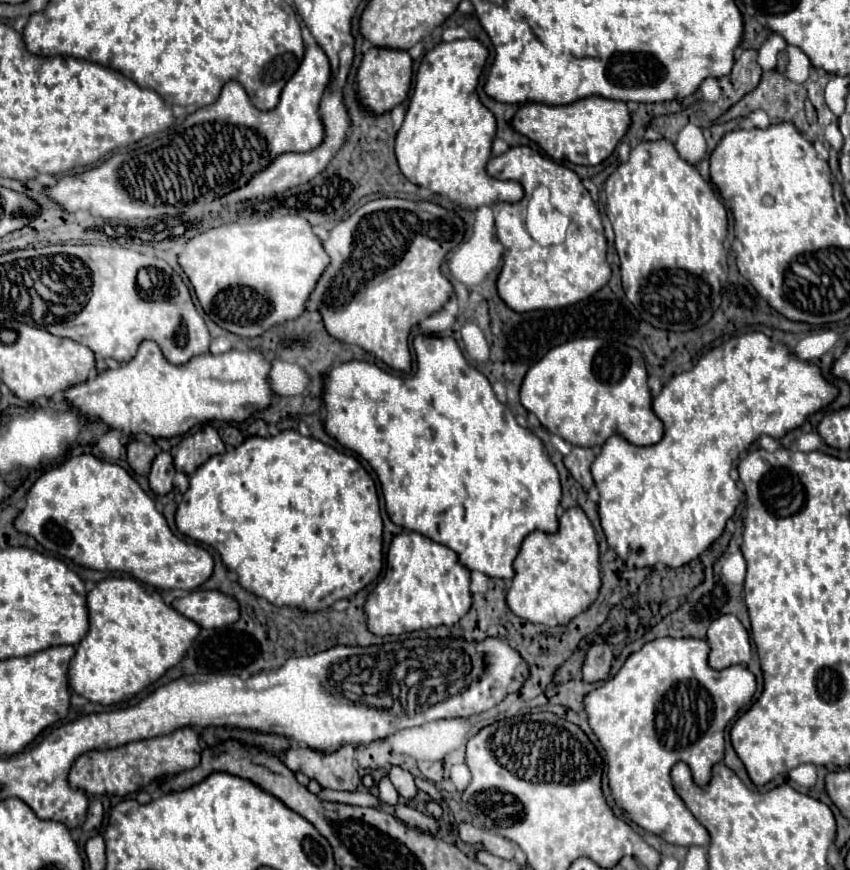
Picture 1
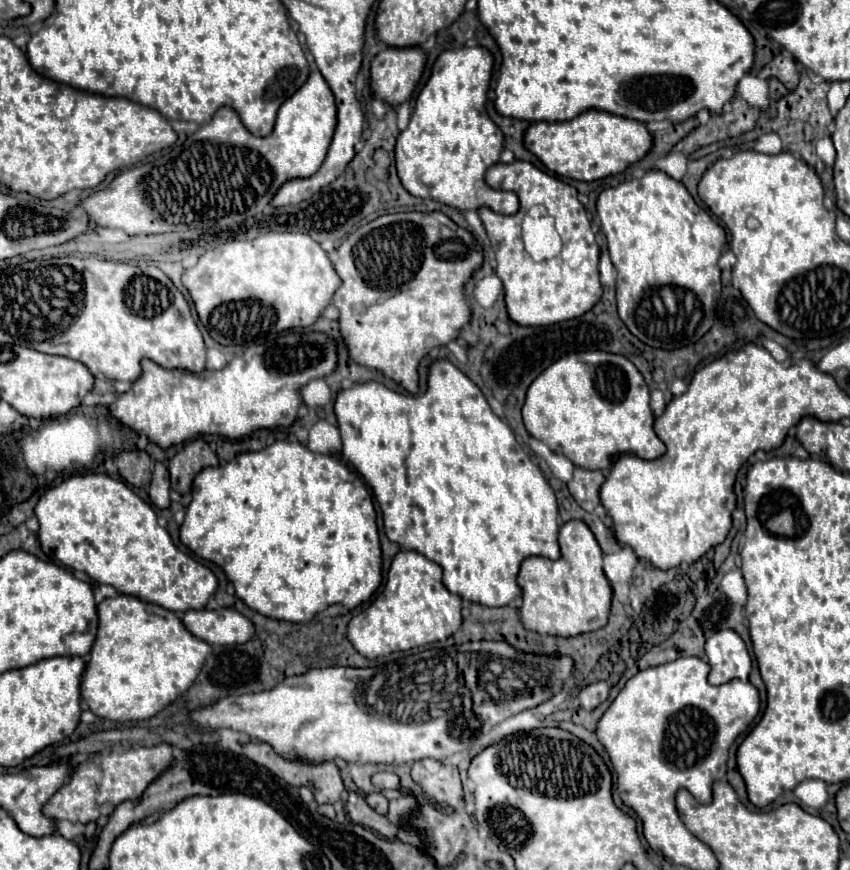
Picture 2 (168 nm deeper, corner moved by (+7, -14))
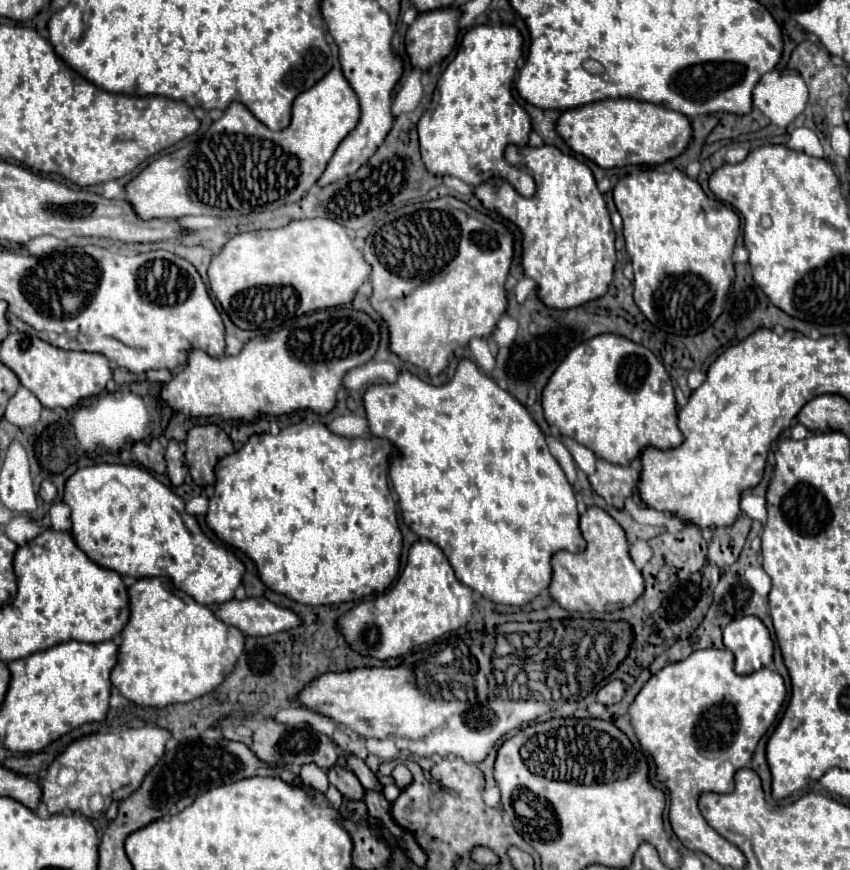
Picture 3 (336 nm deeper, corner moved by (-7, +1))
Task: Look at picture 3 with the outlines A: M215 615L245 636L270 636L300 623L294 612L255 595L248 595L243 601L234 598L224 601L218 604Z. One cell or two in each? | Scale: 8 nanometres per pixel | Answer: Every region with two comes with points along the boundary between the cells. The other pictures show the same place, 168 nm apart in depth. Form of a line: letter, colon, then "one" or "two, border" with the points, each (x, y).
A: one

